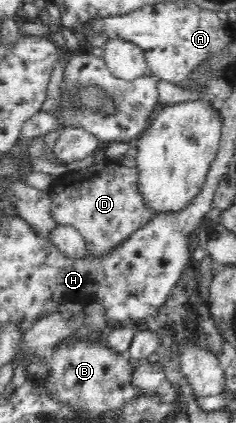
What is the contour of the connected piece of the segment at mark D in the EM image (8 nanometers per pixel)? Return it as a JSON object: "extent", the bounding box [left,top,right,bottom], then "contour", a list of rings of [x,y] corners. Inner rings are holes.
{"extent":[48,160,157,257],"contour":[[[118,160],[67,171],[55,178],[48,190],[49,215],[56,223],[75,227],[85,240],[87,253],[101,257],[157,215],[144,207],[138,193],[137,178],[136,167],[127,167]]]}

